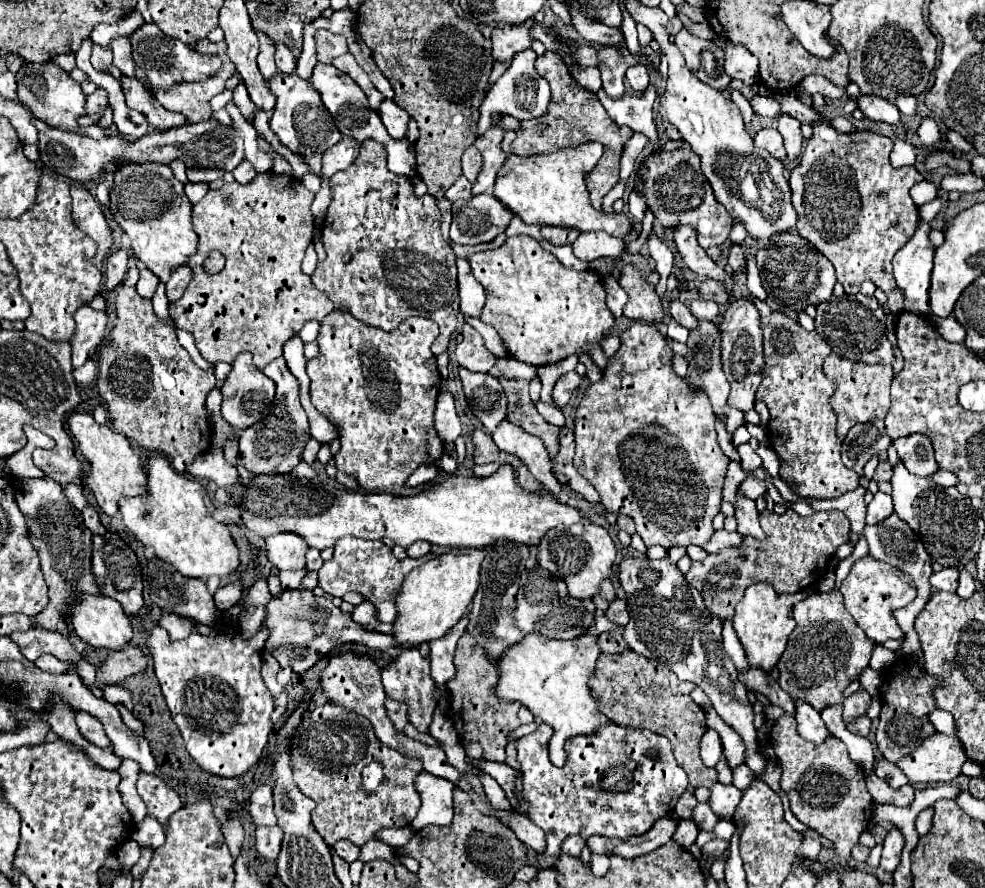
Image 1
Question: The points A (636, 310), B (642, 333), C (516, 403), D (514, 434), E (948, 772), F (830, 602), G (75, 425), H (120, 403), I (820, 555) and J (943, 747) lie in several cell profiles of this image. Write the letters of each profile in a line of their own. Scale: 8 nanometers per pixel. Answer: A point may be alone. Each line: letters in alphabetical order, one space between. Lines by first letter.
A
B
C
D
E J
F
G
H
I

